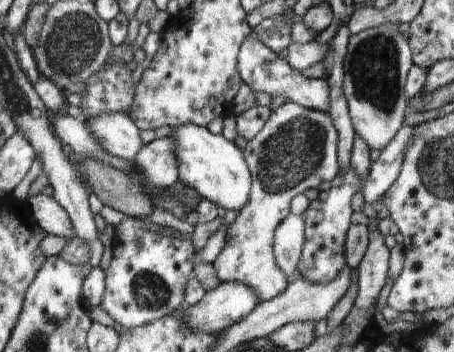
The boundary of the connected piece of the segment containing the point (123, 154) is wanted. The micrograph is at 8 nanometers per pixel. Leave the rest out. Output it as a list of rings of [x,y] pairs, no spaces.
[[[106,112],[96,118],[84,117],[92,128],[98,144],[102,144],[112,156],[134,161],[144,148],[142,129],[126,112]]]

